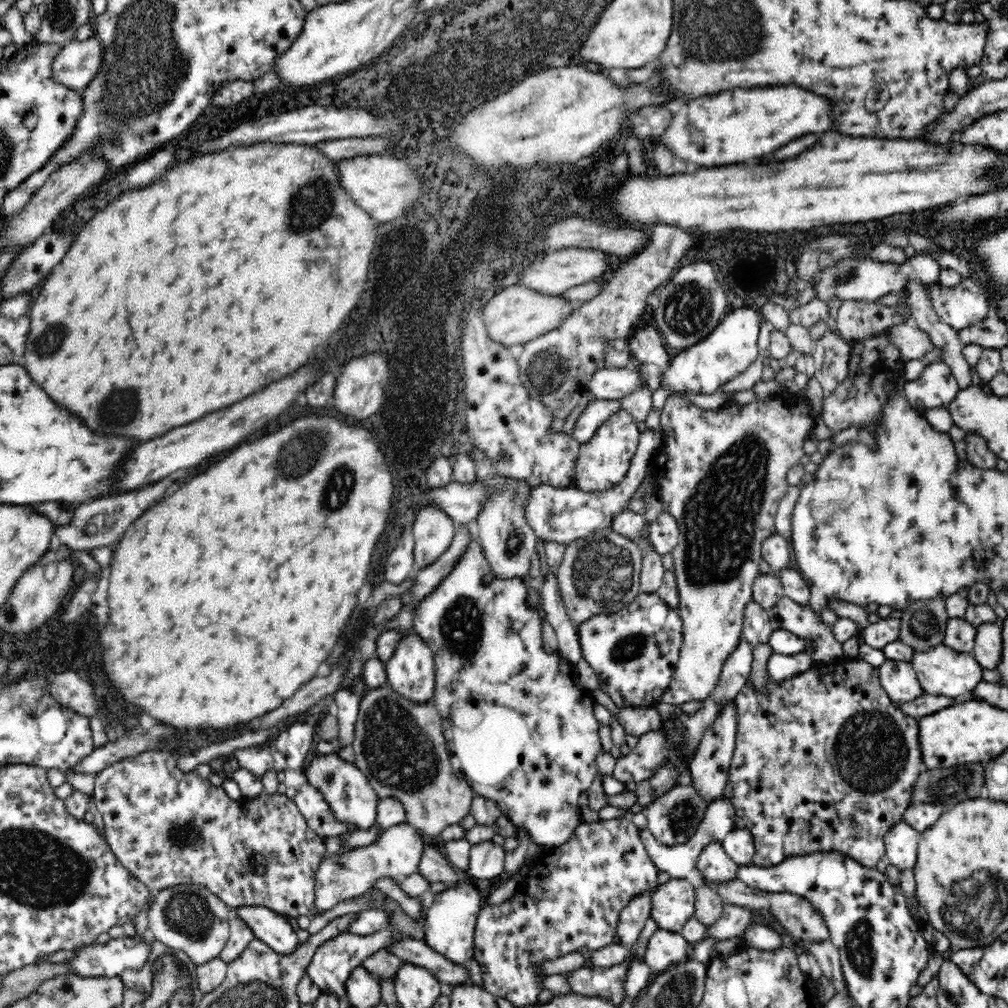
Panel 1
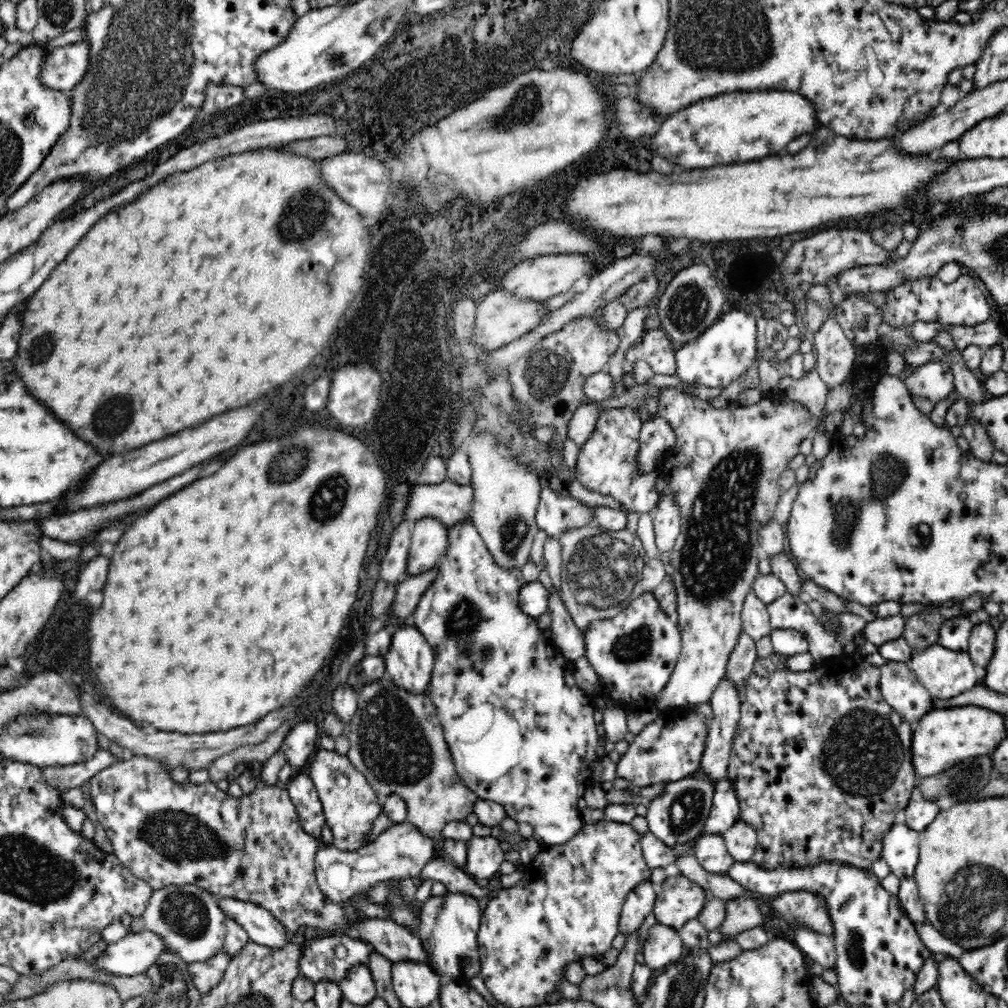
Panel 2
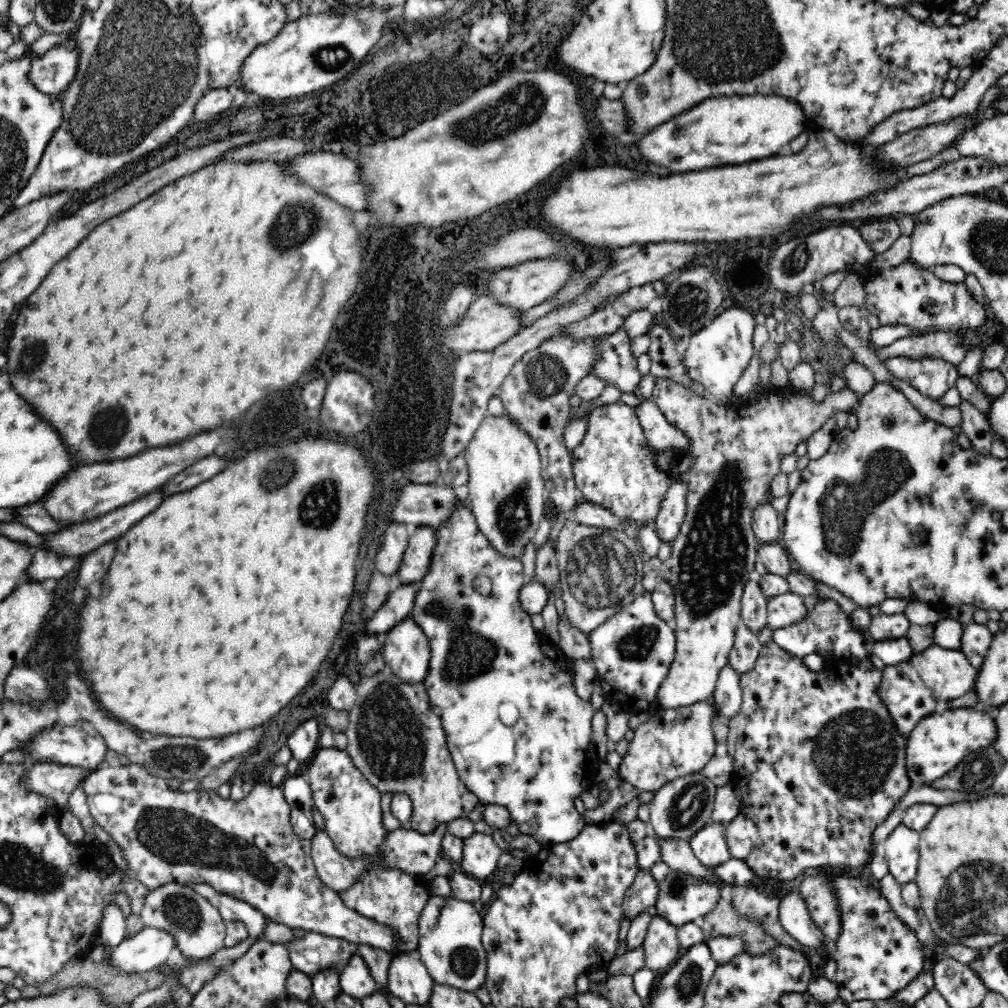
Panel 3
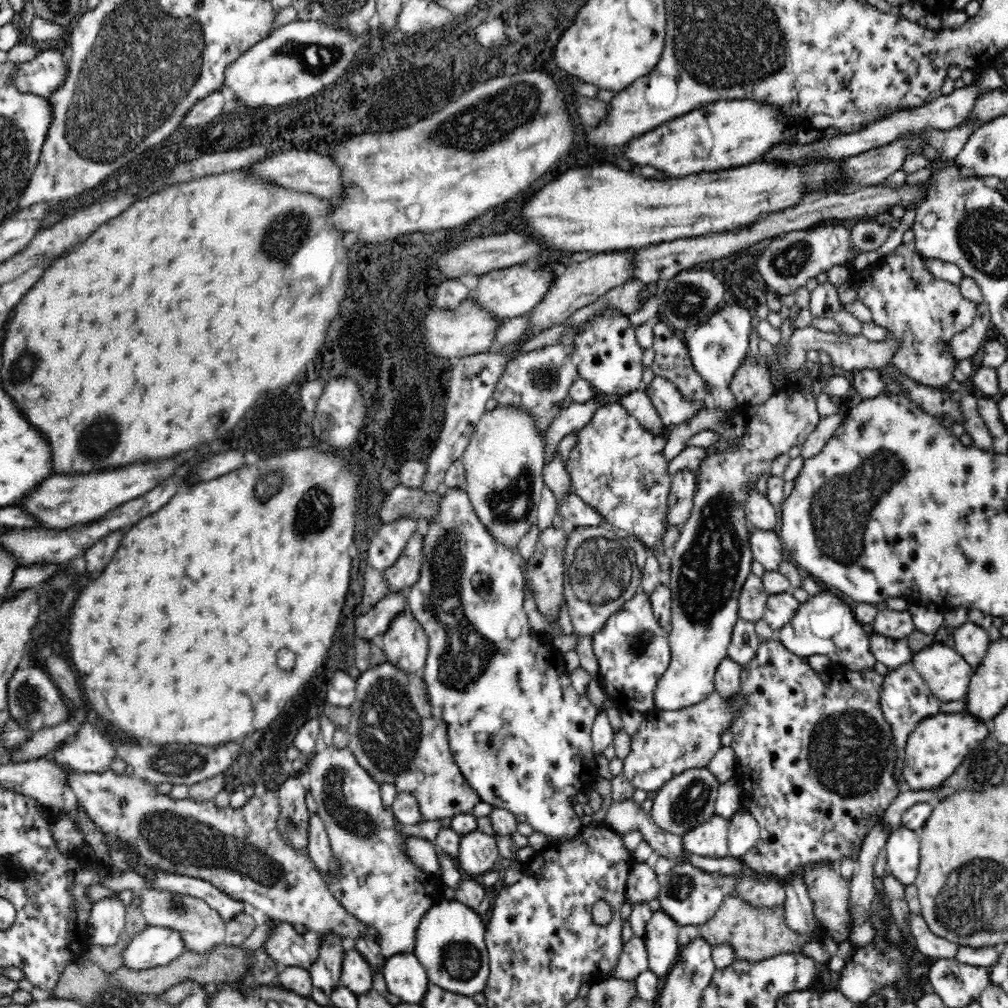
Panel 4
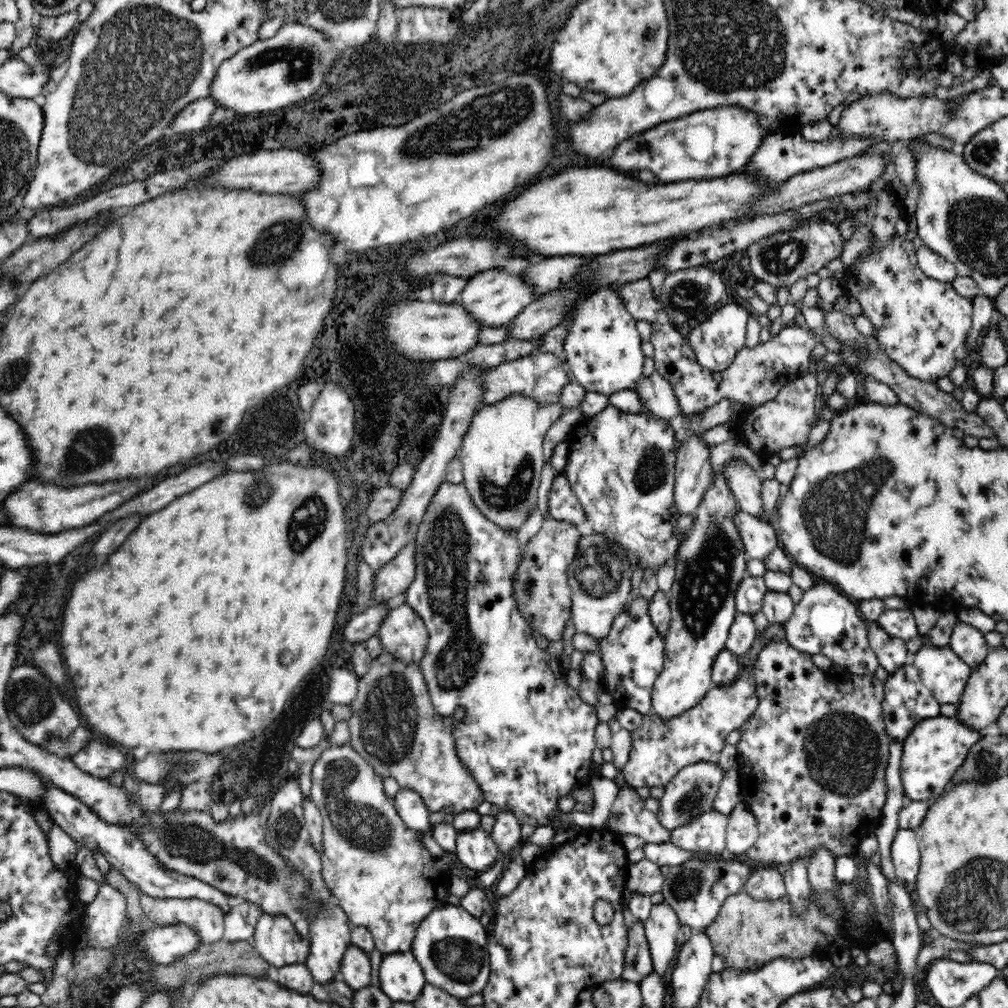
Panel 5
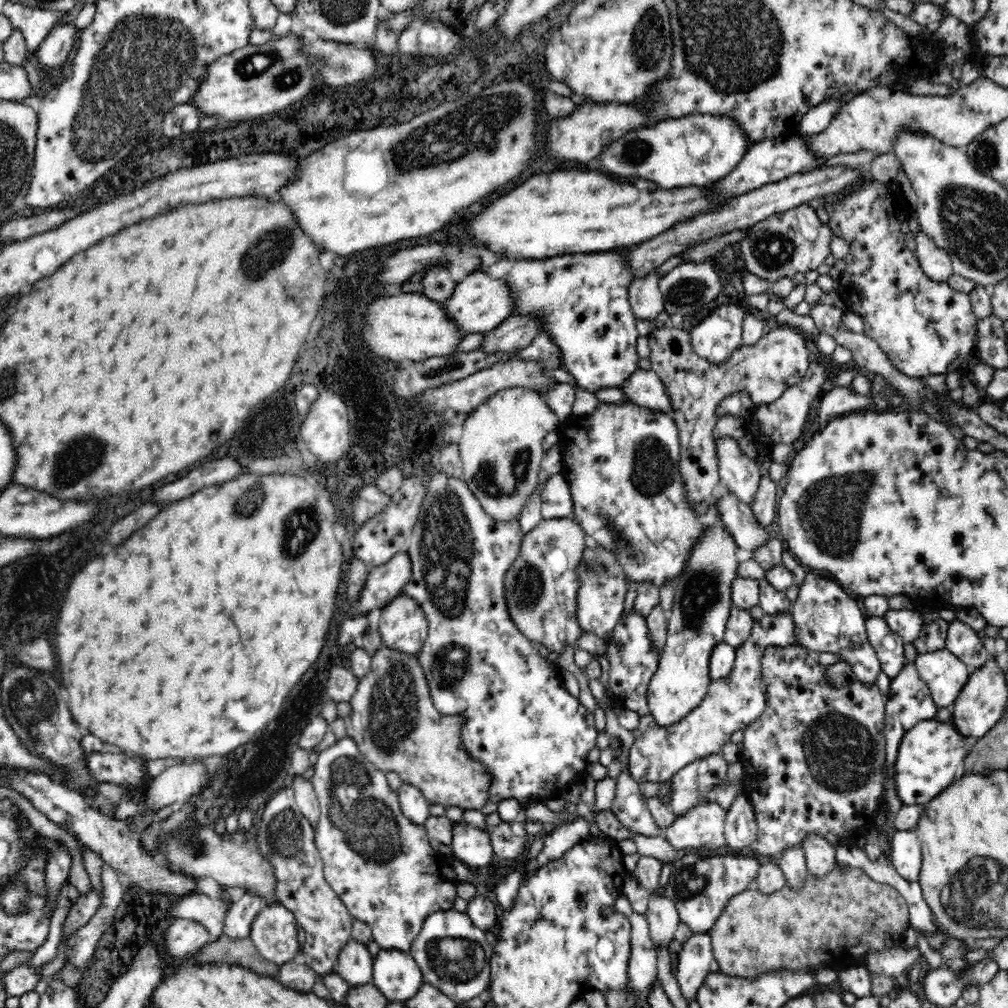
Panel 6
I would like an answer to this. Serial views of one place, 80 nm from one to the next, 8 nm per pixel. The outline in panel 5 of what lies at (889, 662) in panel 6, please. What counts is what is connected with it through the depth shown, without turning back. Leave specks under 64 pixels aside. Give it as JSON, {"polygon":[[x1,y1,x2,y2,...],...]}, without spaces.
{"polygon":[[868,622,867,636,869,645,877,654,879,664,888,674,891,675,907,664,909,656,906,642,888,635,886,629,882,629,882,625,878,625,878,622]]}

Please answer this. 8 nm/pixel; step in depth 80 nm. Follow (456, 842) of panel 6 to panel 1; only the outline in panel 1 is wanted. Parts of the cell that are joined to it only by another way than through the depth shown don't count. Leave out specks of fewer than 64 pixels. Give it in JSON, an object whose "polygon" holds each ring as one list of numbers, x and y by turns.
{"polygon":[[484,840,471,845,469,866,466,875,471,881,481,878,496,878,504,868,503,846,492,840]]}

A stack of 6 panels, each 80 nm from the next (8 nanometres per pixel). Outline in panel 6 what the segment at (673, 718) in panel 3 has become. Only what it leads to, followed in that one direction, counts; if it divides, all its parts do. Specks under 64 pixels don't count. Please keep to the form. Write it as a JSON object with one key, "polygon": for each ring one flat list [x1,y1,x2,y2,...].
{"polygon":[[790,608,778,614,764,614,760,619,754,620,749,638,736,647,734,666,728,676,711,679,706,698,689,712,682,720,667,727,658,726,650,713,639,718,639,725,633,730,634,744,629,750,630,773,636,782,653,780,664,782,672,779,682,768,688,764,721,752,730,737,738,730,744,730,753,723,766,708,767,690,762,680,761,658,767,646,781,646,797,648,805,647,798,643,796,637,796,623]]}

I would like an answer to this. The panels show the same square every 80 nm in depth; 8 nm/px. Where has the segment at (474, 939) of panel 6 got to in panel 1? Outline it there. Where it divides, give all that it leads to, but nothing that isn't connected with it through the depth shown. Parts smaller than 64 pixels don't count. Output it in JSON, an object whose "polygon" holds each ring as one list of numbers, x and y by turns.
{"polygon":[[467,881,454,888,446,888,437,894,430,906,424,910,424,916,422,918,422,932,426,945,436,951,436,953,448,958,452,963,467,968,468,962,474,960,474,933,480,909,483,907,481,902,482,898,478,890,475,889,472,882,467,883]]}

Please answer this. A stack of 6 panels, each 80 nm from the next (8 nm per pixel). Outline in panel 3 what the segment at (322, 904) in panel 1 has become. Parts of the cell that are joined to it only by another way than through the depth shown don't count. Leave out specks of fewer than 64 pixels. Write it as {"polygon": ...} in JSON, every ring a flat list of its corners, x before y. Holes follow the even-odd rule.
{"polygon":[[318,826,314,836,310,838,310,852,319,879,337,893,352,886,362,870,368,870,368,861,348,859,338,853,334,841,324,828],[445,826,426,834,408,827,389,831,389,835,381,844,383,862,392,868,424,876,441,858,440,840,444,833]]}

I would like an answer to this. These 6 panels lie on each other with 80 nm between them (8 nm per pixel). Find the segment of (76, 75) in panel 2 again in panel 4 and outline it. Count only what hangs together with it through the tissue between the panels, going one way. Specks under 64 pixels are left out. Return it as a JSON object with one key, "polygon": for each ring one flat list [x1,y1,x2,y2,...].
{"polygon":[[46,50,30,62,16,63,16,71,11,77,11,84,22,93,34,93,41,97,48,97,54,93,63,83,67,76,64,56,58,50]]}

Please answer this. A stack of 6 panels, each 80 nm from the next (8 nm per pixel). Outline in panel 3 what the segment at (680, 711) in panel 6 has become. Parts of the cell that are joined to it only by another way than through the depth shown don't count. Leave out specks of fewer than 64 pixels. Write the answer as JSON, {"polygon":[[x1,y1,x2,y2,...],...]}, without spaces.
{"polygon":[[655,377,652,399,668,423,691,440,683,451,689,451,694,456,692,468,678,476,688,486,688,508,680,533,671,542,672,556,666,562,672,572,669,583,674,593,676,652,656,697,660,708,677,709,711,699,718,672,724,664,729,664,729,652,735,642,736,630,742,624,741,598,758,561,758,542,752,529,753,511,761,503,772,500,770,482,780,473,780,460,794,453,800,442,806,442,838,410,854,411,860,404,861,396,845,387,836,394,830,393,818,403,808,393,783,389,768,391,752,404,737,403,726,408,716,405,707,396,688,391,669,378]]}

